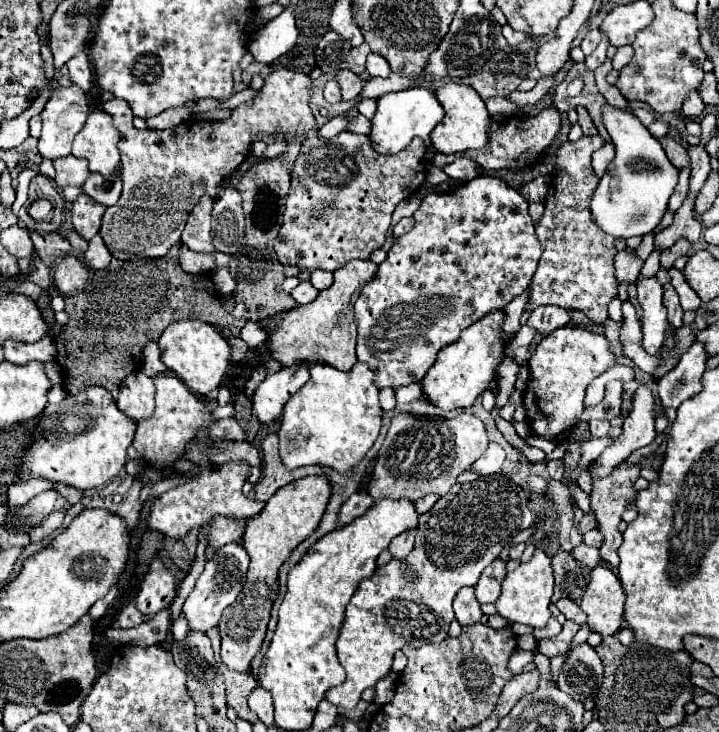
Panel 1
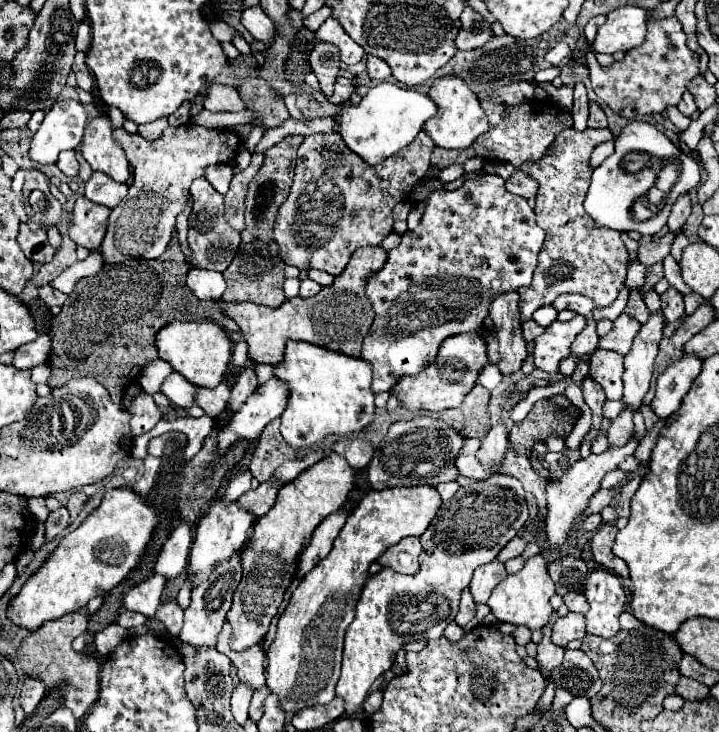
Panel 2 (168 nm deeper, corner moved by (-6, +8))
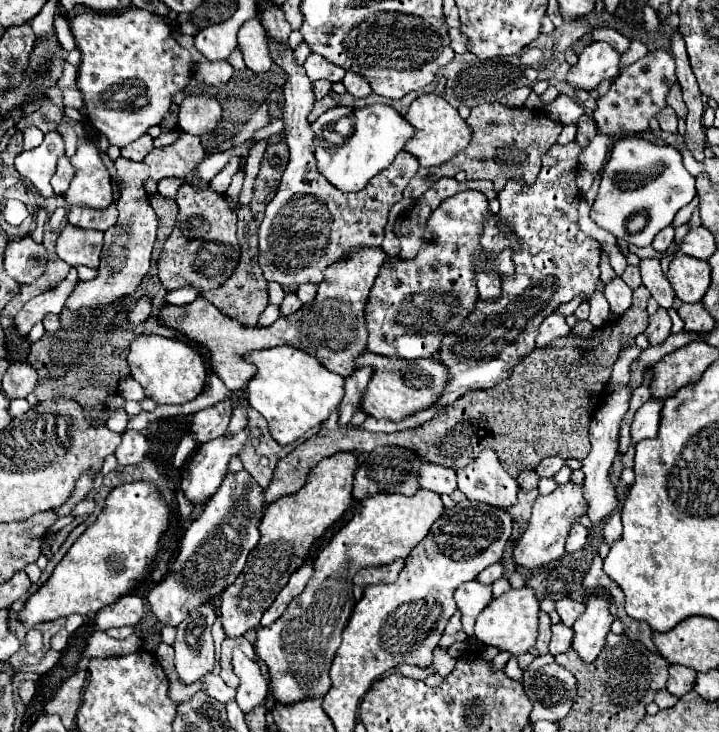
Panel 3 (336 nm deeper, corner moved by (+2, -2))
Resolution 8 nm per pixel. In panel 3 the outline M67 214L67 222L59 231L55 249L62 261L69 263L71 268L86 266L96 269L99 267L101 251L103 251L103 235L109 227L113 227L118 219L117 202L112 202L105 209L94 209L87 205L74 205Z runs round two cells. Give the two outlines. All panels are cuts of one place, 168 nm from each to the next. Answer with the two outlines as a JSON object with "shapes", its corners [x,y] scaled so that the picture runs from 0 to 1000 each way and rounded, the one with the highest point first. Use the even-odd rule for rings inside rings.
{"shapes":[[[[156,276],[146,286],[131,286],[121,280],[103,280],[93,292],[93,305],[104,310],[115,310],[122,314],[136,314],[147,317],[152,310],[157,310],[164,299],[163,276]]],[[[92,303],[78,328],[78,346],[99,366],[120,363],[134,367],[143,343],[143,321],[145,317],[104,310]]]]}

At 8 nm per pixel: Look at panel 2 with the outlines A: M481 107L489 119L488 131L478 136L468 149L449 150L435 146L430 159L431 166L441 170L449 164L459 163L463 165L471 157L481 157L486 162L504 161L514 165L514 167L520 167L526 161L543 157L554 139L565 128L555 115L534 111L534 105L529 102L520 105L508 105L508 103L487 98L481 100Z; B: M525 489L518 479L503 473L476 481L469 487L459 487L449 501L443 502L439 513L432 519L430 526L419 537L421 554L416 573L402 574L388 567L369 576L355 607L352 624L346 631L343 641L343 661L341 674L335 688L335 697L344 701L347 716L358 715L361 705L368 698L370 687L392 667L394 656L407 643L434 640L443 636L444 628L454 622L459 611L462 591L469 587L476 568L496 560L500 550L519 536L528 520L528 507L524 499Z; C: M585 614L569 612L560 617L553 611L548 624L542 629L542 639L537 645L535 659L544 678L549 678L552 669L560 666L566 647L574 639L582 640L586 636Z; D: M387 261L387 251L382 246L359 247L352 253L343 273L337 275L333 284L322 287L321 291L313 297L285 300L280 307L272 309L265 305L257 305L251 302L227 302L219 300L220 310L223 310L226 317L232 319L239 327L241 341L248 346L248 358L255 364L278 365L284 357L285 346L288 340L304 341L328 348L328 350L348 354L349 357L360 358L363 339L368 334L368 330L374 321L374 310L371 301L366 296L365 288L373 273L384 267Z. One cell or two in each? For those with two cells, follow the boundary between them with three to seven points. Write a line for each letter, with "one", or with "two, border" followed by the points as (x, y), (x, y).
A: one
B: one
C: two, border (558, 617), (552, 626), (550, 639), (563, 648)
D: one

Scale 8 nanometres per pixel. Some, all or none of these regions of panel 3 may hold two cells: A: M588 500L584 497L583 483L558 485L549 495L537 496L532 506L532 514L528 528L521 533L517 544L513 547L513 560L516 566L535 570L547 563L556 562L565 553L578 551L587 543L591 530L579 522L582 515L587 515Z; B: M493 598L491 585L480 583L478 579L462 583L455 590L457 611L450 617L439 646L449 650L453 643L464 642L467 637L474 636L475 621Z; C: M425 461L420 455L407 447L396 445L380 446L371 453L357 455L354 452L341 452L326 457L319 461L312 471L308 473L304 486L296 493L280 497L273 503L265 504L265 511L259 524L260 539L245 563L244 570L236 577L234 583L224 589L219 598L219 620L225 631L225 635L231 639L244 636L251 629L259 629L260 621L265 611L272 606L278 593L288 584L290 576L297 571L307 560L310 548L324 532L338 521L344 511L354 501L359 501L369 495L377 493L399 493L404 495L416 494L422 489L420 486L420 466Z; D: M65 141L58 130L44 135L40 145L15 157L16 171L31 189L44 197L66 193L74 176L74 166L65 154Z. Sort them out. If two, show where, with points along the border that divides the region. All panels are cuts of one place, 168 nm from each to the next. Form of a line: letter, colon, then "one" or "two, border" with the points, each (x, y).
A: two, border (578, 522), (570, 528), (567, 535), (565, 543), (567, 551)
B: two, border (457, 610), (460, 614), (463, 631), (468, 636)
C: two, border (359, 455), (358, 464), (352, 477), (351, 494), (354, 500)
D: two, border (64, 154), (57, 160), (55, 170), (50, 179), (50, 184), (55, 192)

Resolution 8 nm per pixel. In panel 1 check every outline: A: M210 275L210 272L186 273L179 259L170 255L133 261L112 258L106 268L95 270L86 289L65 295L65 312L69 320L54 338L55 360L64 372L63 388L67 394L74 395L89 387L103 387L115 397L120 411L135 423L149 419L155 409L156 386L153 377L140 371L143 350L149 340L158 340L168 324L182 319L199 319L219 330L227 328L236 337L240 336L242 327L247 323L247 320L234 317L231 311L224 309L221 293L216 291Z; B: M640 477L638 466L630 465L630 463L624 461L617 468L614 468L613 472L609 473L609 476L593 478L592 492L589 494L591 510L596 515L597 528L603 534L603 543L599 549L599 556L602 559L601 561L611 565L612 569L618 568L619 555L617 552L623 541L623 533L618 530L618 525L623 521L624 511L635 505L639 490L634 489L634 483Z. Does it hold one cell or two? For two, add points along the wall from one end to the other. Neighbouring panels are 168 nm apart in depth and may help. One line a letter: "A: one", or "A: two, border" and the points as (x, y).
A: two, border (139, 370), (133, 371), (119, 385), (116, 398)
B: one

